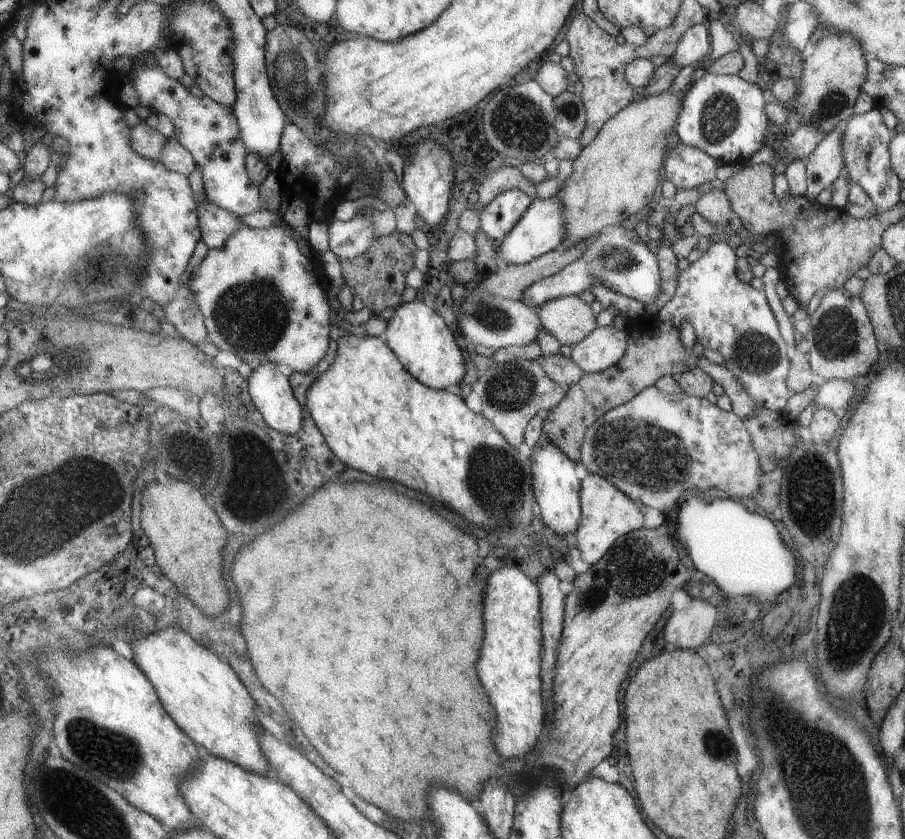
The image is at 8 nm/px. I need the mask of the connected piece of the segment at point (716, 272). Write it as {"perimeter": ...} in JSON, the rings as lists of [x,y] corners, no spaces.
{"perimeter":[[[725,242],[714,243],[695,262],[689,263],[685,270],[677,274],[675,292],[658,310],[656,320],[669,322],[679,327],[681,322],[689,322],[693,326],[696,342],[705,350],[715,350],[723,357],[723,365],[733,372],[733,376],[744,385],[748,396],[770,411],[781,410],[787,403],[785,390],[785,374],[789,368],[787,360],[787,346],[779,334],[777,321],[762,290],[753,290],[748,283],[740,280],[736,275],[735,253]]]}

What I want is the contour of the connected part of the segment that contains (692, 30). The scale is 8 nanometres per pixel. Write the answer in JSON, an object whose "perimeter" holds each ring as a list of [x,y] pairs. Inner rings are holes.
{"perimeter":[[[707,23],[693,24],[687,31],[681,35],[676,44],[676,52],[670,56],[671,62],[677,68],[683,68],[699,60],[707,60],[707,54],[710,50],[710,36]]]}

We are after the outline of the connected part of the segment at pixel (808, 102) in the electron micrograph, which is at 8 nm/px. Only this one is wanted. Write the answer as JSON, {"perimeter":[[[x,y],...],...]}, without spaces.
{"perimeter":[[[837,32],[821,37],[810,56],[802,61],[802,71],[793,100],[793,110],[799,114],[798,124],[811,124],[827,134],[841,122],[851,118],[857,95],[868,76],[867,58],[861,42],[852,33]]]}

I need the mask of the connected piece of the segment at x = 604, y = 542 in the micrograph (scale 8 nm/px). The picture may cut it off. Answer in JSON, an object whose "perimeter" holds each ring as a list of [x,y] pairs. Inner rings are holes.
{"perimeter":[[[586,473],[581,480],[581,512],[580,526],[574,532],[576,538],[575,550],[584,563],[592,565],[603,555],[607,554],[609,547],[620,538],[635,529],[643,527],[643,514],[641,505],[631,500],[621,492],[611,481],[595,474]]]}

